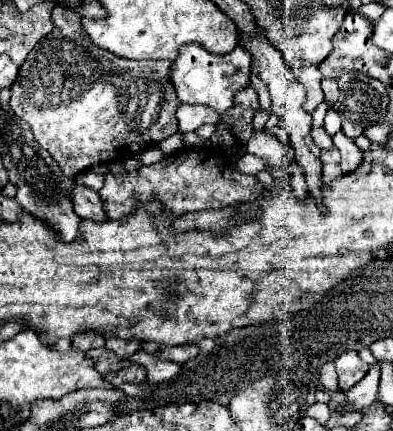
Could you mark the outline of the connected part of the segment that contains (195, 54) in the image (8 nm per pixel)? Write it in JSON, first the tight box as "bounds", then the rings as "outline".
{"bounds":[171,44,251,114],"outline":[[[185,44],[179,48],[179,56],[171,64],[171,84],[175,86],[177,100],[181,104],[205,104],[223,114],[233,106],[233,94],[237,88],[249,86],[251,78],[251,54],[237,46],[231,54],[211,54],[199,44]]]}

